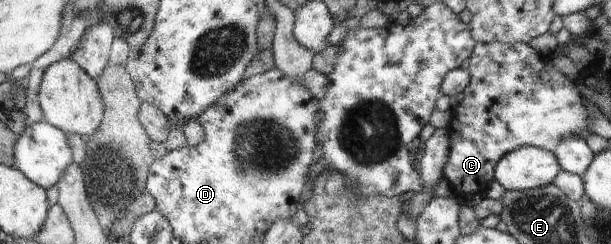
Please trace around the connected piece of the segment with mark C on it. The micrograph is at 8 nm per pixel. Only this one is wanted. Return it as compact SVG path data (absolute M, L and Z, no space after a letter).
M526 43L476 44L468 68L470 84L463 90L464 98L452 113L452 120L446 128L450 138L450 154L443 168L443 178L450 184L450 197L463 204L474 195L485 195L488 182L492 182L492 172L502 156L520 147L532 146L553 152L562 140L569 136L587 137L587 110L584 98L572 81L554 70L542 56Z

